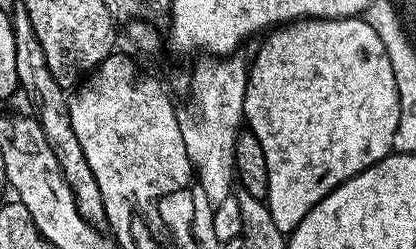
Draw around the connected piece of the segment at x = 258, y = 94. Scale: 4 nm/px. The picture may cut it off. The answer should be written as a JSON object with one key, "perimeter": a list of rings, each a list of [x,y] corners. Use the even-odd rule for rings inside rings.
{"perimeter":[[[349,16],[339,20],[296,20],[281,25],[265,37],[262,49],[255,54],[249,65],[250,77],[247,82],[247,96],[244,98],[245,123],[248,130],[264,146],[264,158],[268,162],[268,194],[266,200],[270,205],[272,219],[284,233],[291,233],[304,222],[304,218],[320,203],[336,186],[340,186],[348,178],[363,172],[368,166],[380,162],[391,155],[394,147],[396,126],[400,122],[400,98],[396,90],[396,74],[392,74],[392,62],[388,62],[388,50],[384,50],[384,42],[380,42],[380,34],[368,26],[365,18]]]}

